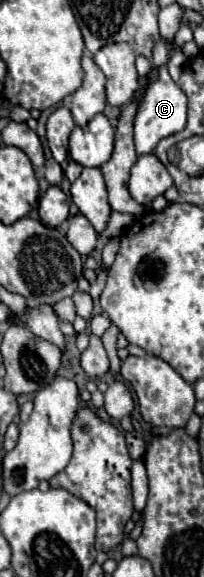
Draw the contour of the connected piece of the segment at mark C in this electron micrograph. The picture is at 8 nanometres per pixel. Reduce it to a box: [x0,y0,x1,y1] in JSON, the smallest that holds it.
[134,65,188,155]

